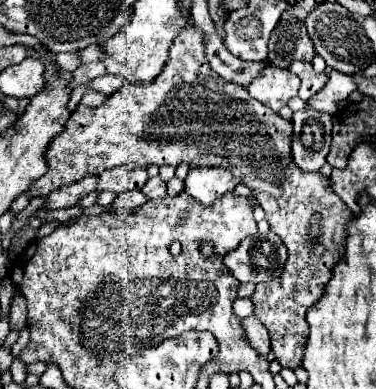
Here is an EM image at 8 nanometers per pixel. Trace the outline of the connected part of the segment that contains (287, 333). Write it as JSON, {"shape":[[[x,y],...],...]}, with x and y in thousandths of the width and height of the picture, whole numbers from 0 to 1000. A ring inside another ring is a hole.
{"shape":[[[495,72],[463,98],[447,159],[404,216],[394,221],[324,216],[271,272],[229,278],[213,267],[202,278],[202,288],[176,314],[170,334],[128,370],[122,386],[128,442],[85,468],[74,499],[85,509],[96,504],[122,509],[160,478],[207,468],[223,452],[261,452],[277,437],[330,422],[346,432],[394,432],[410,422],[415,427],[500,422],[505,432],[521,427],[601,432],[622,458],[638,458],[638,468],[670,488],[670,504],[691,519],[697,540],[707,545],[718,591],[739,602],[766,638],[766,668],[745,715],[681,735],[665,771],[676,781],[676,812],[718,853],[734,925],[761,946],[787,946],[803,931],[809,879],[819,864],[814,807],[862,756],[867,725],[883,715],[888,684],[915,663],[915,622],[926,602],[920,591],[941,550],[926,540],[926,530],[915,530],[915,519],[904,519],[904,504],[888,499],[878,458],[856,452],[851,442],[809,442],[777,416],[771,365],[777,365],[777,314],[745,303],[734,288],[713,283],[713,272],[681,262],[654,237],[654,226],[617,211],[596,211],[543,149],[537,87],[521,72]],[[830,550],[851,550],[856,560],[867,560],[867,581],[888,581],[888,602],[867,602],[867,663],[846,663],[840,643],[819,627],[819,566]]]}

